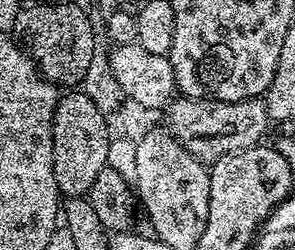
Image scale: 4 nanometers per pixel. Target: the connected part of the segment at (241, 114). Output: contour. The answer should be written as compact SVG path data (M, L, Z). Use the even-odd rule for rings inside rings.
M176 96L167 103L166 114L166 129L204 164L212 164L226 154L260 145L264 141L263 133L269 127L267 104L262 97L236 102L209 102L205 98Z

